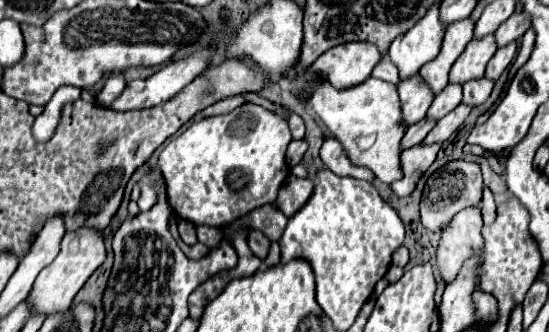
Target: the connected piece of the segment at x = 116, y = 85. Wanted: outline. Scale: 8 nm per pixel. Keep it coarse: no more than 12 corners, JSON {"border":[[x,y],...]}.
{"border":[[112,73],[96,97],[100,105],[108,105],[126,87],[124,73]]}

